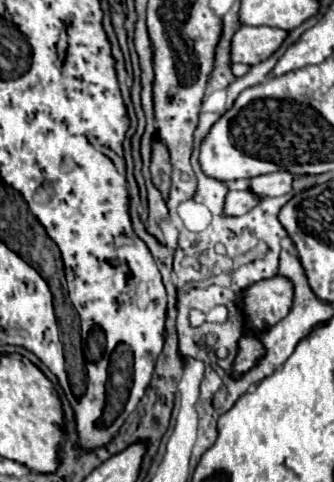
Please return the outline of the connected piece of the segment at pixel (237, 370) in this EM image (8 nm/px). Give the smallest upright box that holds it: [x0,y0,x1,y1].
[234,335,264,375]

